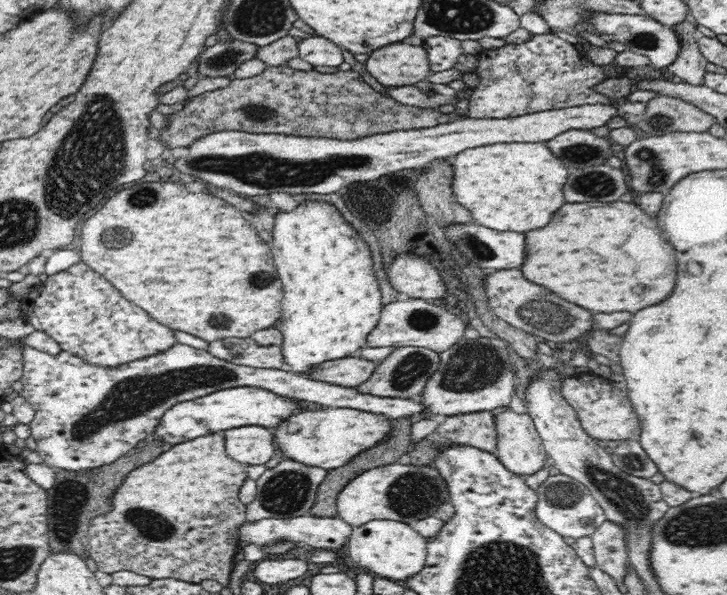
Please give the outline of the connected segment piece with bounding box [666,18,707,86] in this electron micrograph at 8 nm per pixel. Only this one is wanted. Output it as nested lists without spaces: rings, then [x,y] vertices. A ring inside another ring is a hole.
[[[690,18],[674,26],[682,43],[681,51],[676,60],[669,64],[666,70],[672,72],[675,77],[682,79],[684,84],[691,86],[704,85],[707,60],[698,48],[698,33],[695,22]]]

